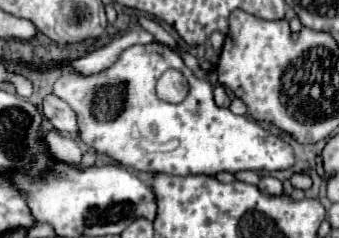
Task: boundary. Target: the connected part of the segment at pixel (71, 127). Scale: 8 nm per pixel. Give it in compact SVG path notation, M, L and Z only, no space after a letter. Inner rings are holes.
M48 95L44 99L44 117L62 133L78 133L78 121L76 121L76 115L74 111L70 109L68 103L64 103L62 99L54 97L54 95Z

